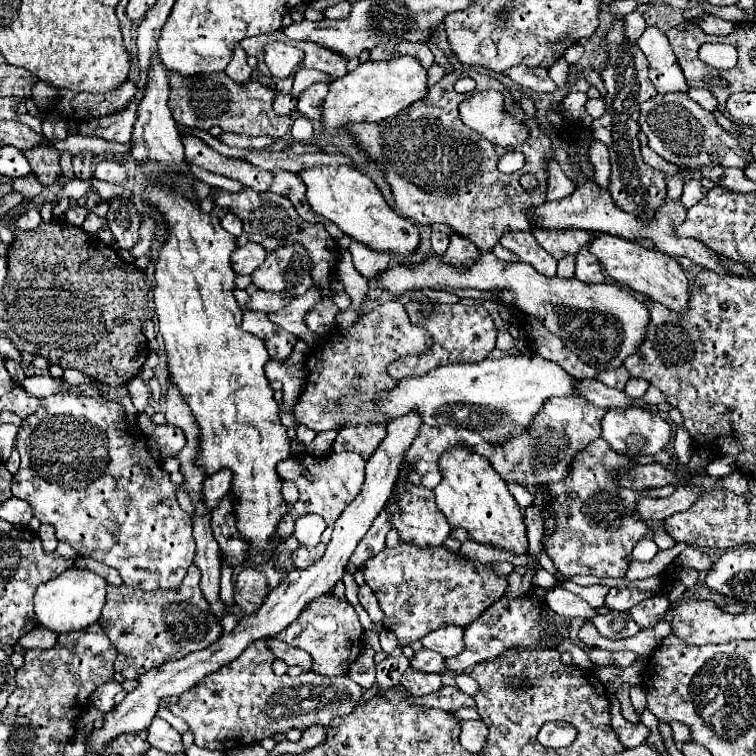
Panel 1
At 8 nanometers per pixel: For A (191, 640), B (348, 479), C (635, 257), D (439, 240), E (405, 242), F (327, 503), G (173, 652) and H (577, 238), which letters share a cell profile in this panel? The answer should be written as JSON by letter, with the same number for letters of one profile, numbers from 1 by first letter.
{"A":1,"B":2,"C":3,"D":4,"E":5,"F":2,"G":1,"H":6}

